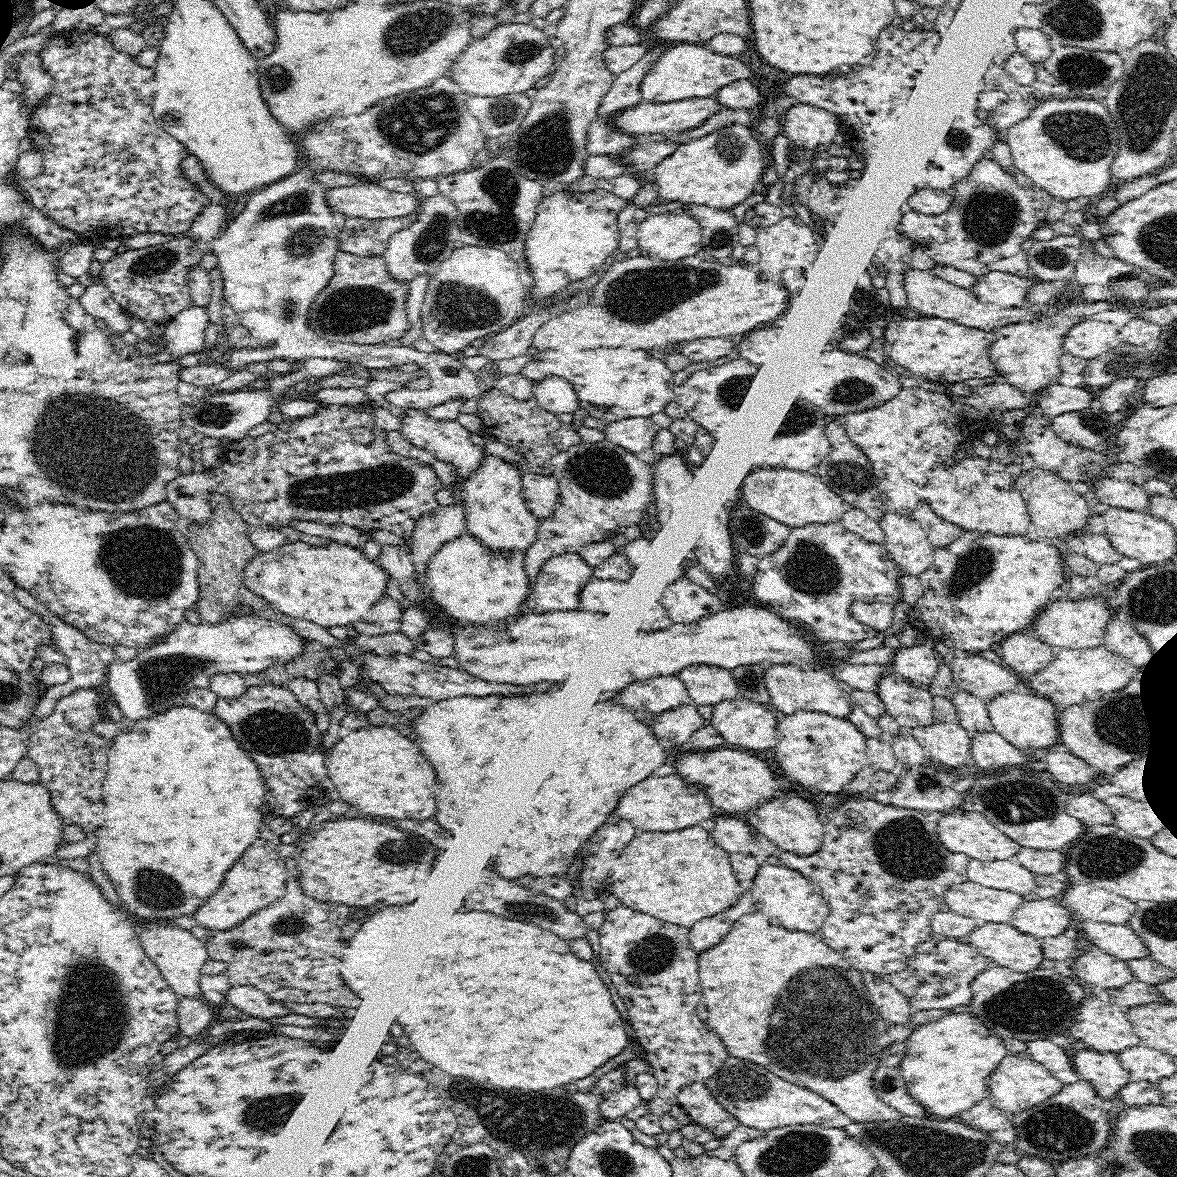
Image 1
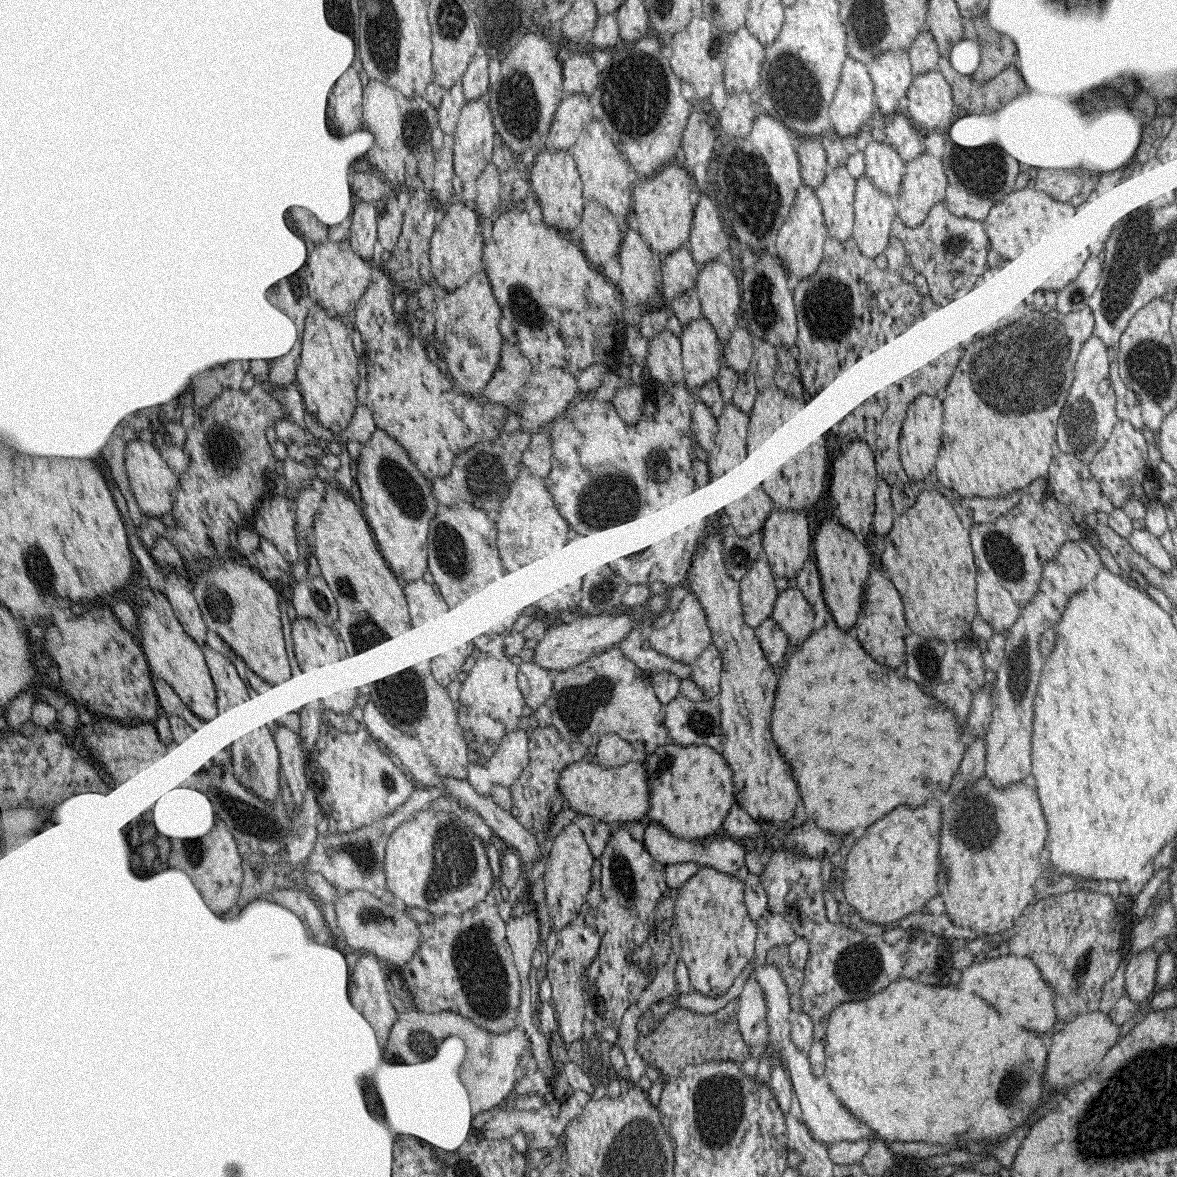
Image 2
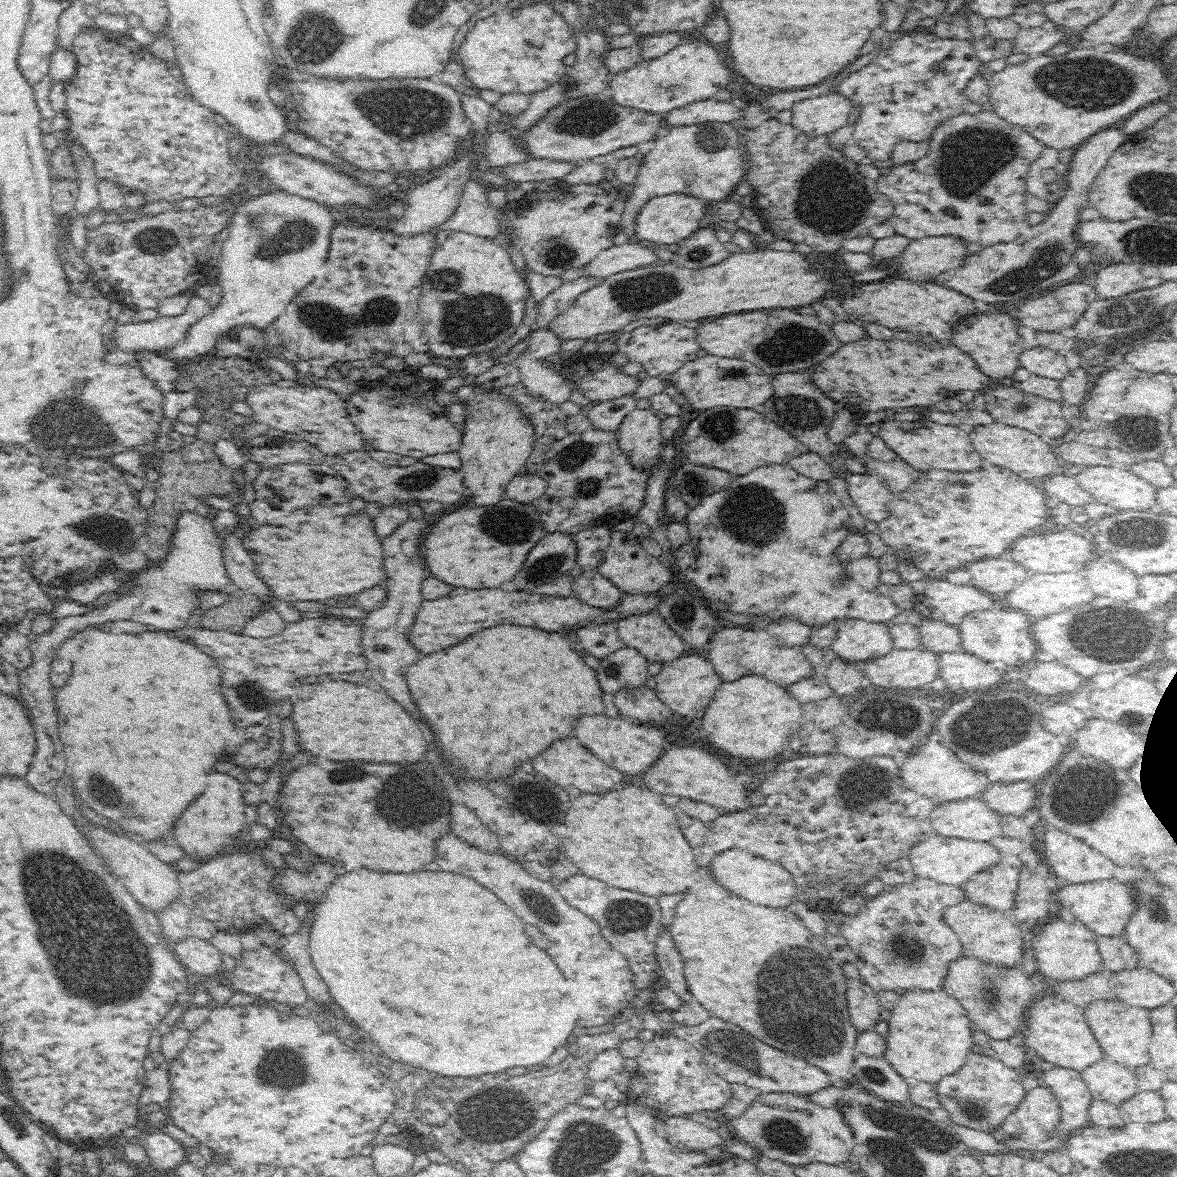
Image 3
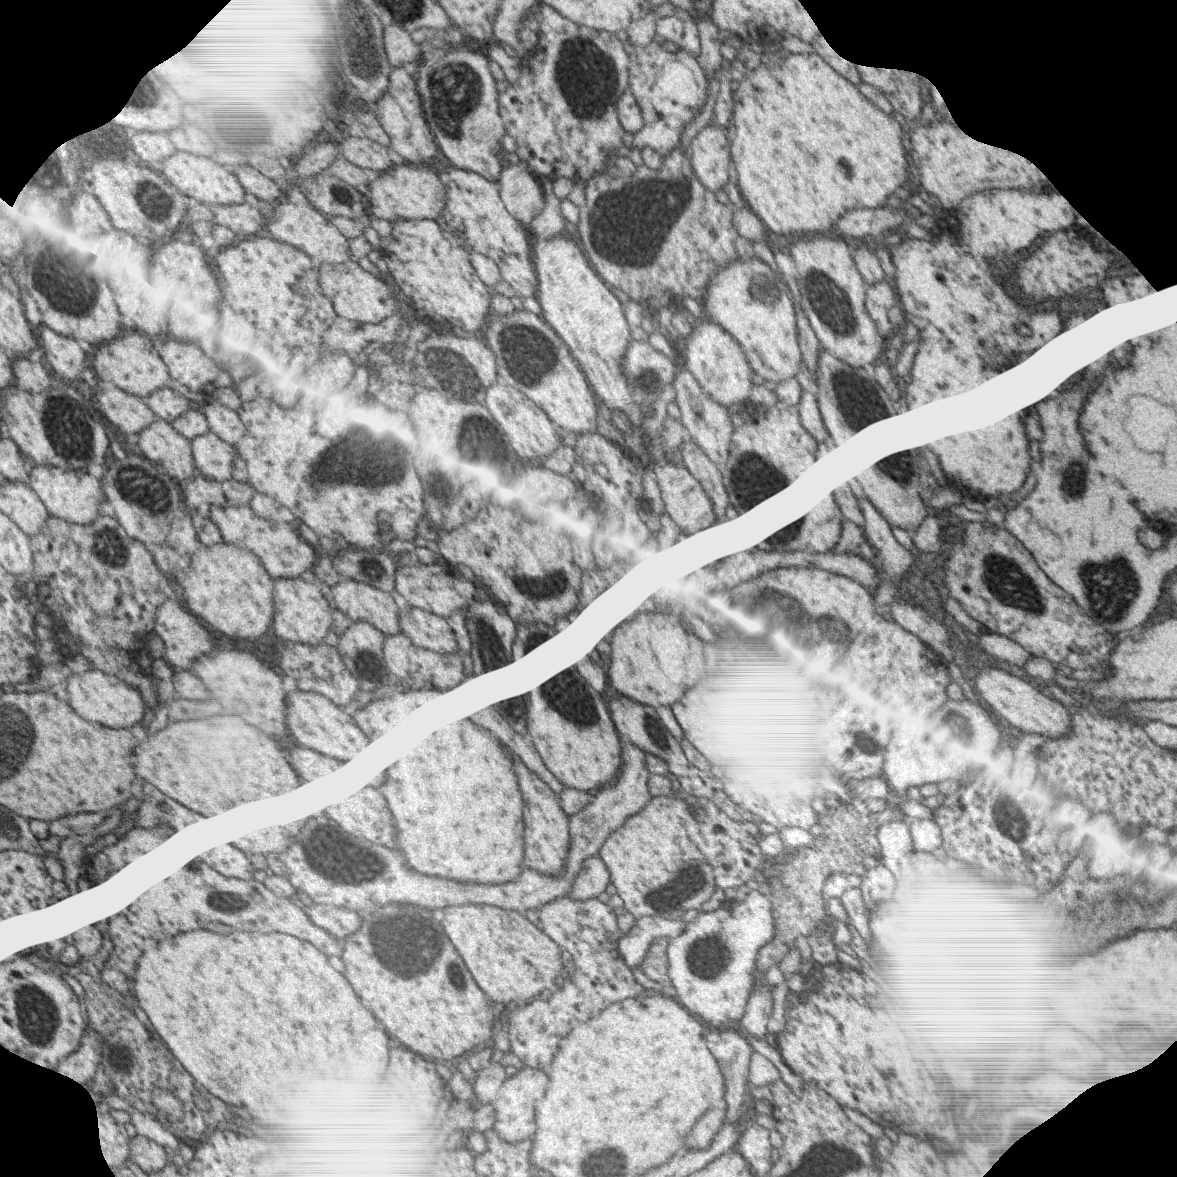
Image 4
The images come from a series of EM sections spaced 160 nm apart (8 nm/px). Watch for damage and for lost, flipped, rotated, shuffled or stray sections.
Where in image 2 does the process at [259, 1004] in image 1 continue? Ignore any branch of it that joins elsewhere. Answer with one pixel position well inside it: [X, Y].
[1139, 980]

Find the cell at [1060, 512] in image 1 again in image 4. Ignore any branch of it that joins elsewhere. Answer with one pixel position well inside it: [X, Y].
[300, 225]

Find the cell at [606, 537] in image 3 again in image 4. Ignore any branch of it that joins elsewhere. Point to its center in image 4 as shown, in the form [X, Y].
[418, 669]

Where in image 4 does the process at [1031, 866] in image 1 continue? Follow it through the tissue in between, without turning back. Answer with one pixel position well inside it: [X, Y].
[7, 458]

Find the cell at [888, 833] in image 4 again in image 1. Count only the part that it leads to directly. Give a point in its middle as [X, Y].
[277, 255]

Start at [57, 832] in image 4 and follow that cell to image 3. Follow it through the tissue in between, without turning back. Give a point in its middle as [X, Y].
[671, 966]

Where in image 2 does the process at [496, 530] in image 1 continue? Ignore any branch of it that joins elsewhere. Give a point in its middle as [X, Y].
[616, 793]

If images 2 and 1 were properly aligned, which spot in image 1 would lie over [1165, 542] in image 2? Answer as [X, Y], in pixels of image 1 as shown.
[631, 1117]

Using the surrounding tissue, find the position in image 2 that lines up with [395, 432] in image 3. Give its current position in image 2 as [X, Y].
[569, 893]

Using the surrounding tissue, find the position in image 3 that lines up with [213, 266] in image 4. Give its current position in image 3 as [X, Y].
[1047, 530]

